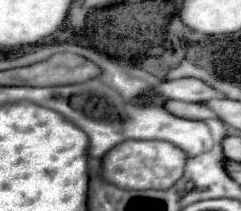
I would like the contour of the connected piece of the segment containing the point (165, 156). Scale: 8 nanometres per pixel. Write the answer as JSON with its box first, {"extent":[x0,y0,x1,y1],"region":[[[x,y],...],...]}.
{"extent":[104,141,186,189],"region":[[[122,141],[104,157],[104,181],[112,181],[120,189],[168,189],[184,173],[186,155],[168,141]]]}

